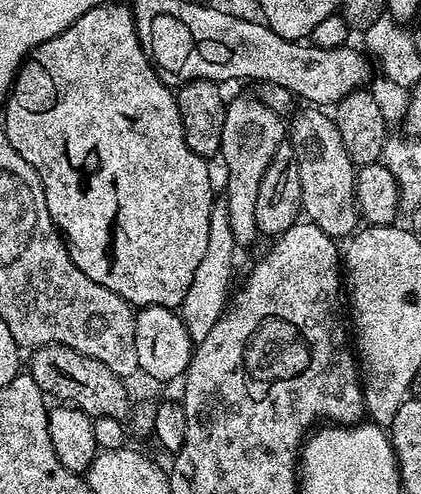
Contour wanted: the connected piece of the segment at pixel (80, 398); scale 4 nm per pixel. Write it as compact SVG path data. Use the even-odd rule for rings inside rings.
M51 345L38 347L32 354L29 373L31 378L44 392L48 399L64 406L72 406L85 412L90 418L126 419L126 414L133 406L133 399L124 379L110 371L105 364L93 357L78 353L68 346Z

